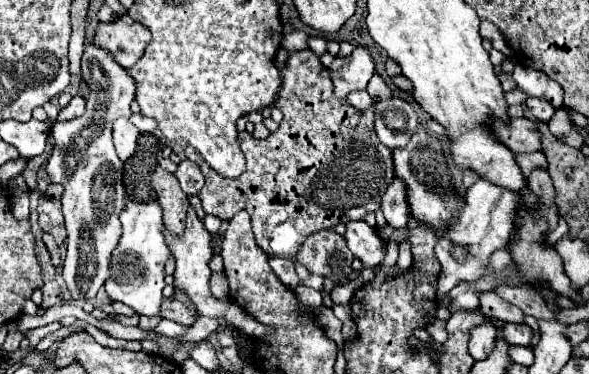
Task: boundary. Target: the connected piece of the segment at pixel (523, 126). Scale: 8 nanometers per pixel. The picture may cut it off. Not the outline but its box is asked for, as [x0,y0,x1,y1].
[492,119,542,153]

